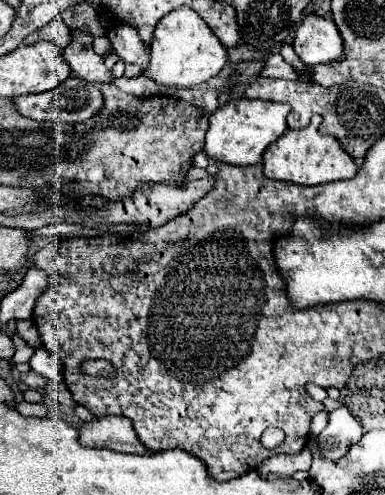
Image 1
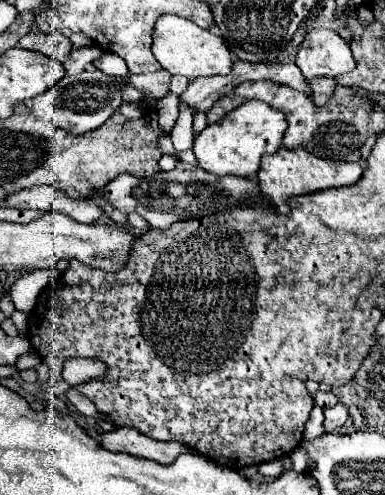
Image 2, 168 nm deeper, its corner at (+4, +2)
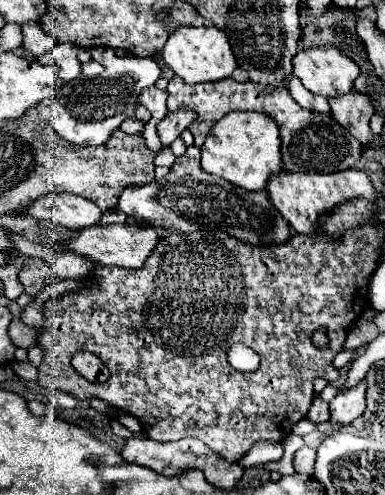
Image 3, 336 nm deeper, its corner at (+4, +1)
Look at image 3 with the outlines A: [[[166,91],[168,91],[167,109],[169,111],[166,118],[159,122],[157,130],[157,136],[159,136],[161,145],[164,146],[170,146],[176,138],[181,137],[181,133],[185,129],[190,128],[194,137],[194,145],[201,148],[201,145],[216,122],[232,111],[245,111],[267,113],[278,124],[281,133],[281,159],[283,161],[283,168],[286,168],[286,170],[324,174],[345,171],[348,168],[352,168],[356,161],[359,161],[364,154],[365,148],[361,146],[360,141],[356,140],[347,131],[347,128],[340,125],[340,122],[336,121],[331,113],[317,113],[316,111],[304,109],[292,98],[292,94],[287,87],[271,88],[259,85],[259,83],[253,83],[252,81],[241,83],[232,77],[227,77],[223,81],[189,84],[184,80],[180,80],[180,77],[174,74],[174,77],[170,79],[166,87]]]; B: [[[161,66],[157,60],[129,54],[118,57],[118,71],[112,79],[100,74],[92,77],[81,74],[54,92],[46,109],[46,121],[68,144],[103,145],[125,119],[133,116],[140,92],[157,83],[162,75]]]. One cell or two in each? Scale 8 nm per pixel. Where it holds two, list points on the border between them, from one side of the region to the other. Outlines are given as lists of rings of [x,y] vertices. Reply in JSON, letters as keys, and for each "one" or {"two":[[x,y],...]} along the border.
{"A":{"two":[[169,110],[184,104],[191,106],[198,116],[189,127]]},"B":"one"}

